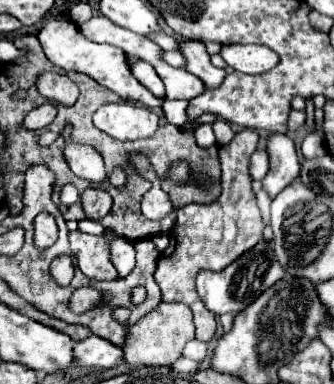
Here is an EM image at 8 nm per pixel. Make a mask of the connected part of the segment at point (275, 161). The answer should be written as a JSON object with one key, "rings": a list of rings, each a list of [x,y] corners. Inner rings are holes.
{"rings":[[[272,134],[266,148],[270,150],[270,170],[262,178],[262,188],[274,198],[298,176],[300,162],[294,142],[286,134]]]}

